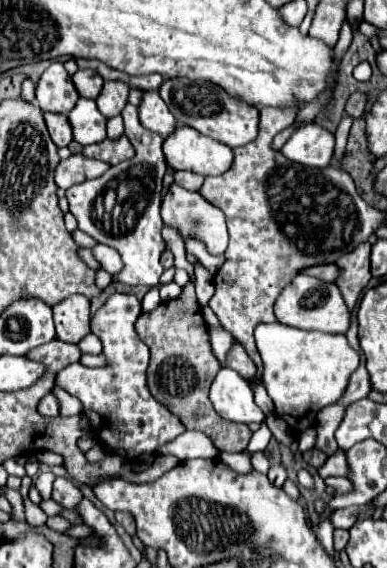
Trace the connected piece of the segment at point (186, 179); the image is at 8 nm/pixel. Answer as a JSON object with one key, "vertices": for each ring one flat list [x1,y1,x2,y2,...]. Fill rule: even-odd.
{"vertices":[[175,171,175,181,185,187,185,189,191,189,191,191,197,191,199,185,203,183,203,175,197,175,193,171]]}

